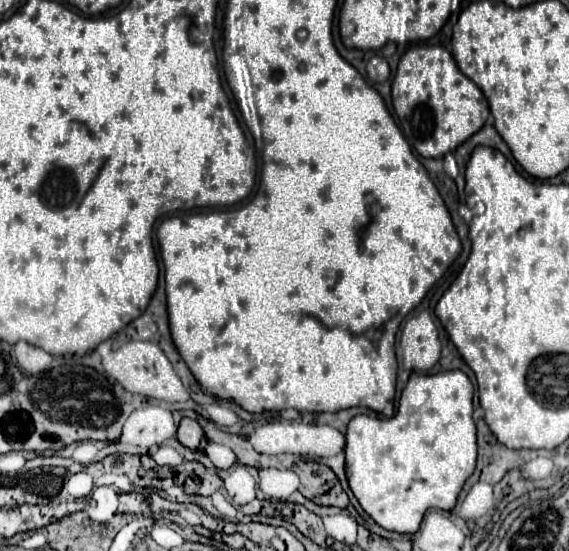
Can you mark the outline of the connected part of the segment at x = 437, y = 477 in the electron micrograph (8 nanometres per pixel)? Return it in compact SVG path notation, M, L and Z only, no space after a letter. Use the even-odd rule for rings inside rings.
M447 370L437 374L417 374L409 376L403 388L399 408L391 418L377 418L369 414L359 414L349 422L347 446L345 446L345 472L349 488L359 500L361 508L385 530L399 534L415 534L421 526L423 514L429 508L453 510L457 496L465 480L475 470L477 460L477 436L473 422L473 384L461 370Z

